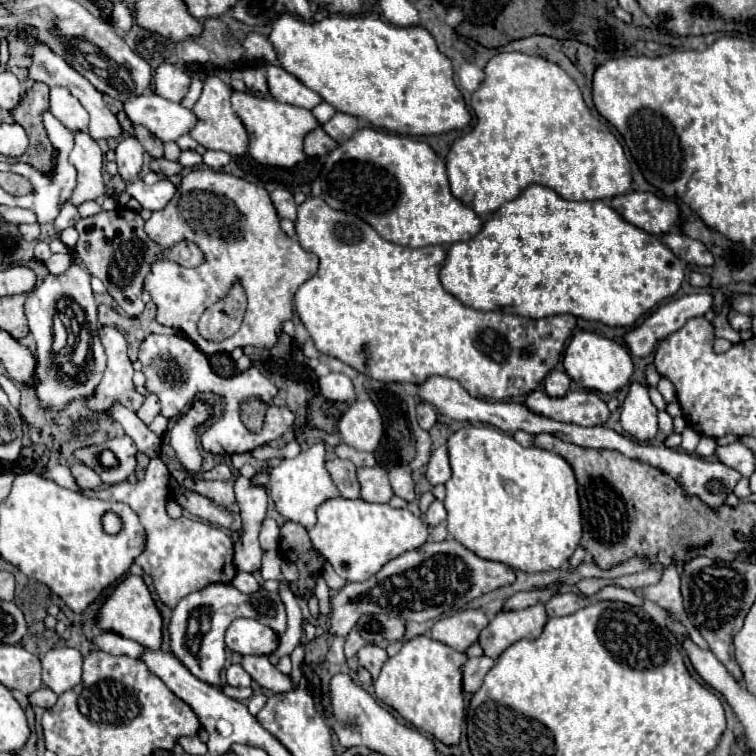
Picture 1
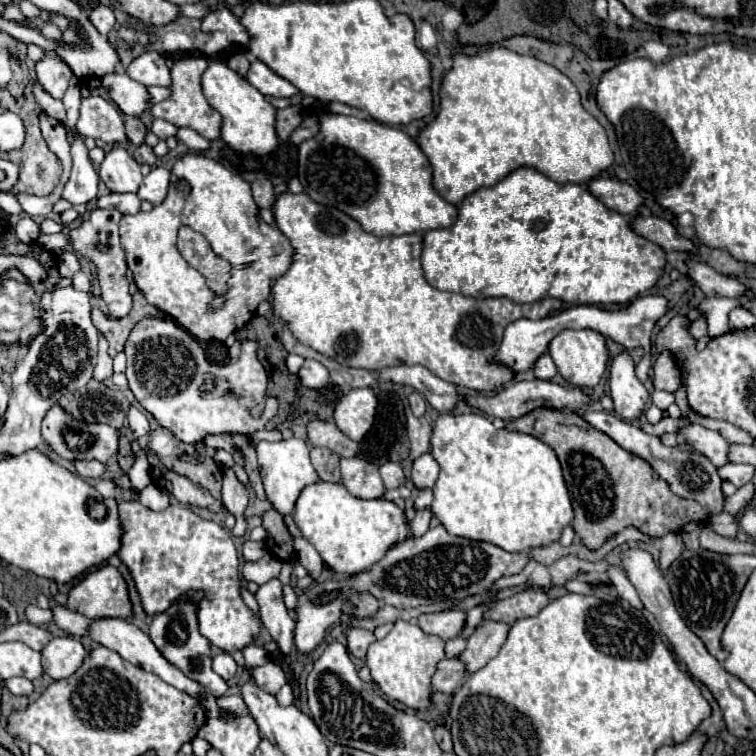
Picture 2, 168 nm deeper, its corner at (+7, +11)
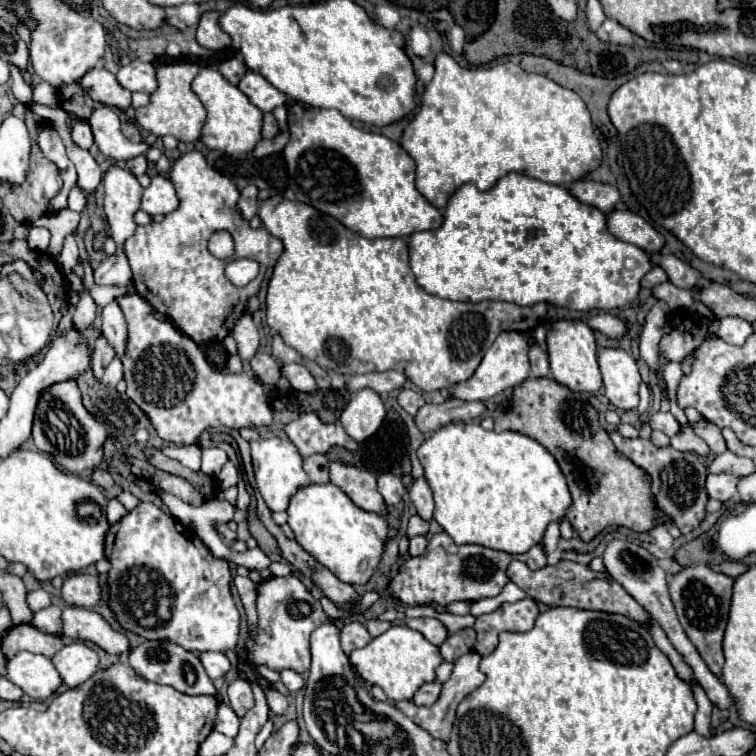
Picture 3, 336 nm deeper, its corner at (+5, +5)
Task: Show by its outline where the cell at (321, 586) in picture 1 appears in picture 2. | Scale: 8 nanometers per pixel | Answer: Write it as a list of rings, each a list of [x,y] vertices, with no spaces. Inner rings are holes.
[[[295,538],[293,542],[295,550],[297,550],[297,556],[299,556],[299,562],[303,564],[303,568],[307,570],[307,574],[317,580],[319,574],[323,572],[323,560],[319,556],[319,552],[305,540],[305,538]]]

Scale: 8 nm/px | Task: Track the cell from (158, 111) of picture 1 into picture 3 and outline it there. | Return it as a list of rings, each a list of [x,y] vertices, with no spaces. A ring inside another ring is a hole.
[[[91,68],[77,84],[93,98],[93,102],[119,110],[127,110],[131,106],[131,92],[123,90],[119,82],[115,82],[115,76],[105,68]]]

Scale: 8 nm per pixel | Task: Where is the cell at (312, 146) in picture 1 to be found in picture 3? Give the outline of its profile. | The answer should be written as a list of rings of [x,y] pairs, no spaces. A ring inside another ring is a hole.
[[[271,112],[263,114],[263,128],[261,128],[263,138],[275,138],[277,132],[279,132],[279,128],[277,128],[277,120],[273,118],[273,114]]]

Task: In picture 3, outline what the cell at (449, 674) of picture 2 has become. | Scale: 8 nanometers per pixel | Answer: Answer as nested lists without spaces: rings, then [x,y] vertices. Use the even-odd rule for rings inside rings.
[[[437,682],[423,684],[413,696],[413,704],[415,706],[431,706],[439,698],[439,690],[441,690],[441,686]]]

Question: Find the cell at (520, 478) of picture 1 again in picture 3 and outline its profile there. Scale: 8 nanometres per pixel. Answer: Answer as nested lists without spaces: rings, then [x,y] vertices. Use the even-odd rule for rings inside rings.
[[[453,422],[433,432],[431,438],[419,446],[417,456],[435,496],[433,518],[455,544],[481,544],[509,554],[523,554],[539,544],[547,524],[565,518],[571,506],[567,482],[555,458],[539,442],[519,432],[493,432],[481,428],[477,422]]]

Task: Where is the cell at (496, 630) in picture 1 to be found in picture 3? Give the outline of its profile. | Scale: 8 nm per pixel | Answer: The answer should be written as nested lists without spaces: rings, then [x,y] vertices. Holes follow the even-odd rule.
[[[469,652],[465,656],[461,656],[459,660],[455,660],[453,664],[453,672],[451,672],[451,678],[443,684],[441,688],[441,694],[439,694],[439,700],[431,706],[415,706],[411,700],[401,700],[401,702],[395,702],[395,708],[401,710],[407,718],[411,718],[417,726],[421,726],[423,730],[427,730],[433,738],[439,738],[443,742],[447,742],[449,734],[451,734],[451,726],[453,726],[453,720],[455,720],[455,710],[459,706],[459,702],[471,694],[479,684],[483,684],[483,672],[479,670],[479,654],[475,652]]]

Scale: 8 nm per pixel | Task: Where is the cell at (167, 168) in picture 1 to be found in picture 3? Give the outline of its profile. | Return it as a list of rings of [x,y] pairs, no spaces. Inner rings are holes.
[[[145,156],[131,158],[131,160],[127,160],[127,162],[125,162],[125,166],[127,166],[127,170],[129,170],[131,174],[141,176],[141,174],[145,174],[145,170],[147,170],[147,158],[145,158]]]

